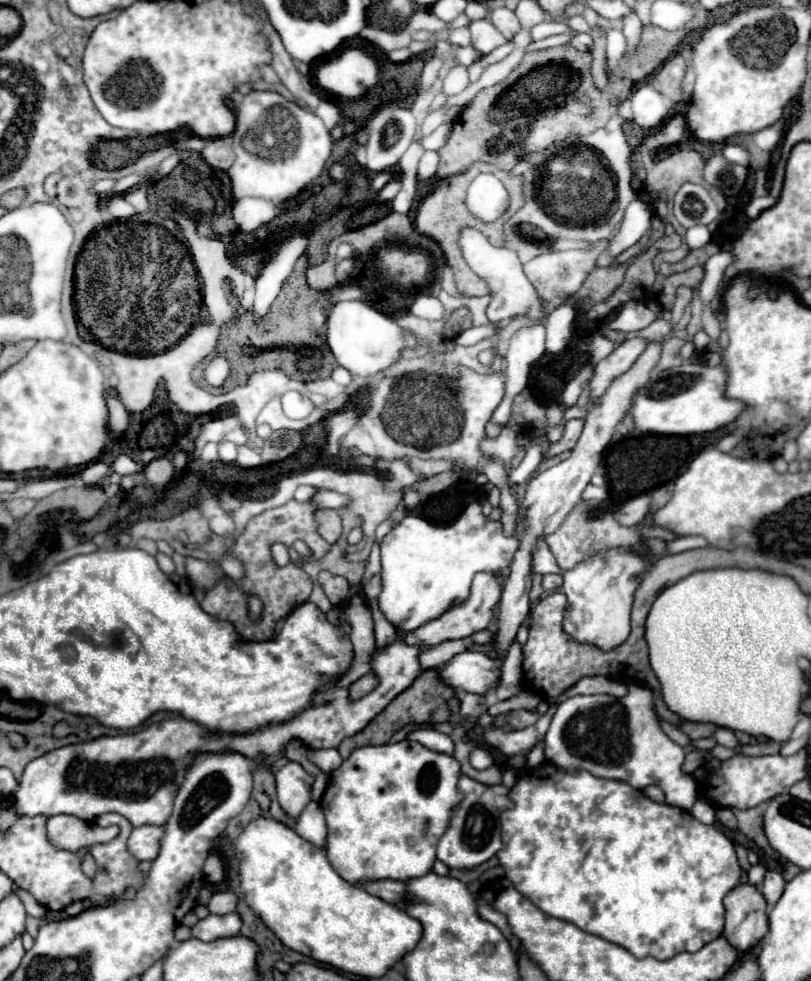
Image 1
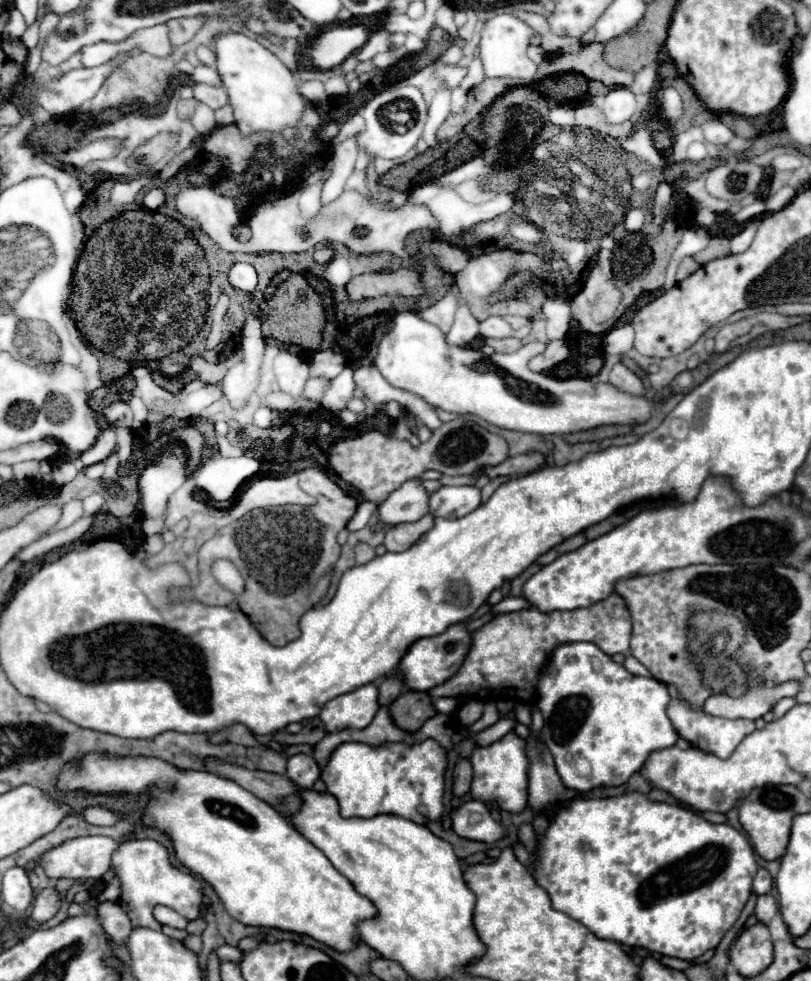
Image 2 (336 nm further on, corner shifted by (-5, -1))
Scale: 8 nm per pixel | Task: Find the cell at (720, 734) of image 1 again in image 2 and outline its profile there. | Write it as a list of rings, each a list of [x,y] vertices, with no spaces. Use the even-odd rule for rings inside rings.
[[[668,686],[668,692],[670,692],[670,704],[668,704],[668,718],[672,722],[672,726],[676,728],[678,736],[688,740],[690,746],[698,748],[698,750],[704,750],[708,754],[716,754],[718,758],[728,758],[734,748],[742,742],[744,736],[752,734],[756,730],[754,722],[752,720],[744,720],[744,718],[738,718],[738,720],[728,720],[728,718],[718,718],[718,716],[710,716],[706,714],[704,710],[694,710],[686,700],[682,700],[678,696],[678,690],[676,686]]]

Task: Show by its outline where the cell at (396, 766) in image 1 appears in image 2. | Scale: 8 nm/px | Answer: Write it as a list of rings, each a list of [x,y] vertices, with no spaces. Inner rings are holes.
[[[424,740],[414,746],[384,744],[378,748],[364,746],[362,742],[344,742],[336,746],[332,758],[322,768],[322,780],[326,790],[336,796],[344,818],[396,814],[426,824],[444,812],[444,770],[446,750],[434,740]]]

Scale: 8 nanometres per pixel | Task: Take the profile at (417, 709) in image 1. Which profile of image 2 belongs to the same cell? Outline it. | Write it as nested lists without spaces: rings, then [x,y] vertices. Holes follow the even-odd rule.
[[[406,690],[396,702],[390,706],[390,716],[398,728],[406,732],[416,732],[420,726],[436,714],[432,706],[432,698],[426,692]]]

